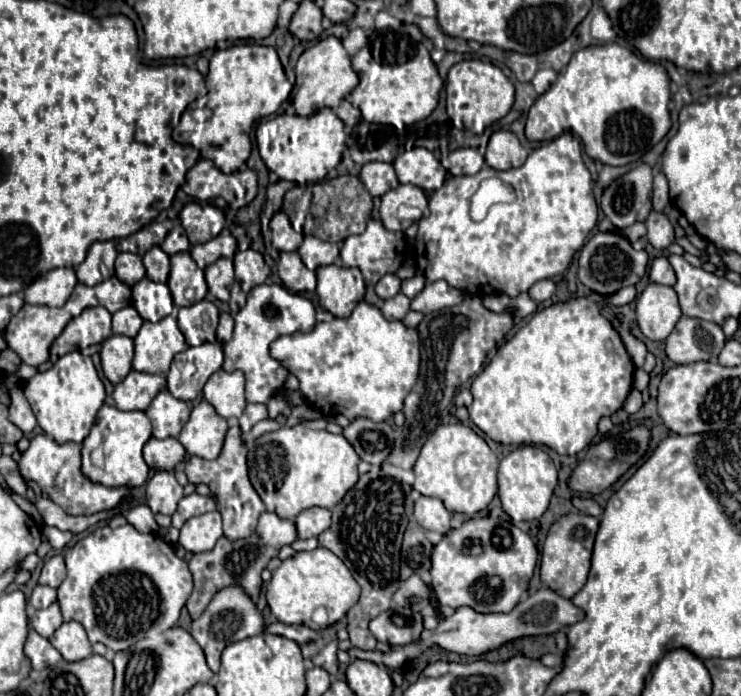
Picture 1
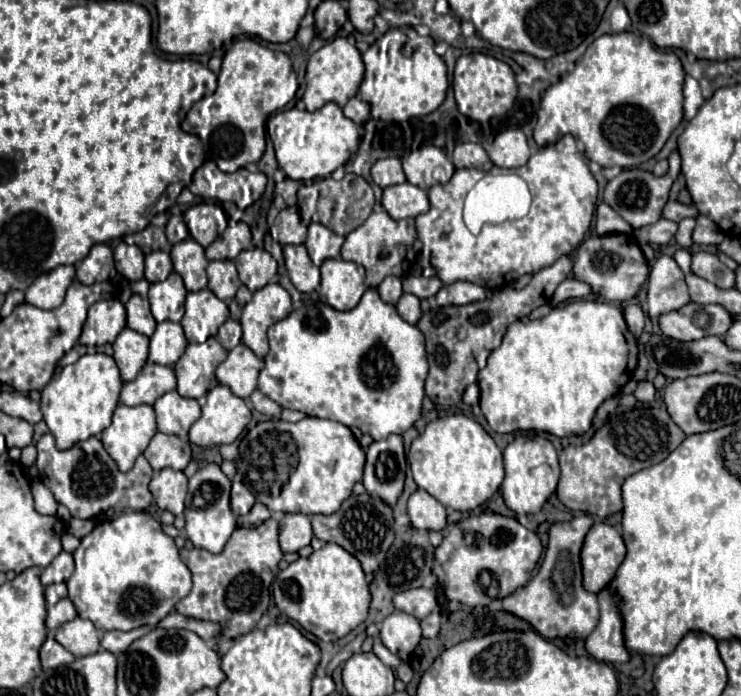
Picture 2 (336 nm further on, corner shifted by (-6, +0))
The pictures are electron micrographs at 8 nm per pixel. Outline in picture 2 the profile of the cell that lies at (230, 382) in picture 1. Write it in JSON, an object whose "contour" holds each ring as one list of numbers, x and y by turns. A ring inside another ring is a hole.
{"contour":[[246,345,234,347,226,361,222,361,216,369,216,379,222,385,228,385,238,397,246,399,256,389,256,381,260,375,260,369,264,367,264,361,252,353]]}

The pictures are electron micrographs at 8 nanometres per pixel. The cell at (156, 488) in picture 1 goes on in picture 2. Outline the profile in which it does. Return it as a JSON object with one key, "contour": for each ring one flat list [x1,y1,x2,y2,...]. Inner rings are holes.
{"contour":[[162,469,156,471,150,481,150,493,154,497,154,503,160,509,168,509,174,515,180,515,184,511,186,491,188,491,188,477,182,471]]}

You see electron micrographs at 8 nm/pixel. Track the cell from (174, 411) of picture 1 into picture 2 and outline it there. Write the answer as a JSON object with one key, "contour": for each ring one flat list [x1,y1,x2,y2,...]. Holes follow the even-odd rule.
{"contour":[[170,391,154,403,158,431,178,435,182,441,188,441,188,429,200,417,200,405,196,399,188,399]]}

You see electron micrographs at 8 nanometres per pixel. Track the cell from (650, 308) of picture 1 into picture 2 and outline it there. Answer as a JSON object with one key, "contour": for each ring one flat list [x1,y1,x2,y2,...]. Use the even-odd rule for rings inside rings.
{"contour":[[670,255,656,257,648,277,648,315,660,317,662,313,676,311,690,303,684,273]]}

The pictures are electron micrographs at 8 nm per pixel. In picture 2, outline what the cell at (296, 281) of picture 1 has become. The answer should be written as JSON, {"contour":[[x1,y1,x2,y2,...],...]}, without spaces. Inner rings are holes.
{"contour":[[286,245,284,261,288,269,288,277,294,287,302,293,312,293,320,285,320,269,312,265,308,251,304,245]]}

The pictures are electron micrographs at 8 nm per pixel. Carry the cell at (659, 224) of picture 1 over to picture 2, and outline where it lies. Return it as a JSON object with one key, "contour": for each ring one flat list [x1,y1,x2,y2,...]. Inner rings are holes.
{"contour":[[670,199,664,207,664,217,670,221,682,221,684,217,698,217,698,209,694,205,684,205,680,201]]}

